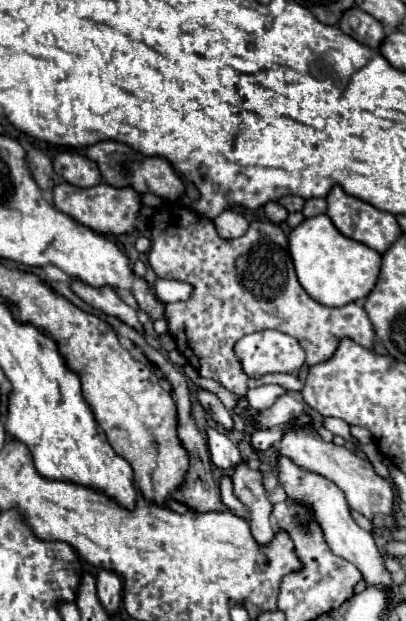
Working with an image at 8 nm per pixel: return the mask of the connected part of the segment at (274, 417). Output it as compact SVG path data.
M283 394L277 398L277 402L271 408L261 410L253 416L253 426L261 430L269 430L303 416L303 410L305 408L299 400L295 400L291 394Z

